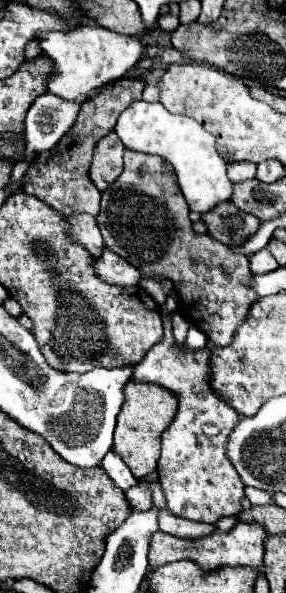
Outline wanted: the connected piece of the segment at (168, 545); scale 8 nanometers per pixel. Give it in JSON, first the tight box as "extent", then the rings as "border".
{"extent":[148,522,268,570],"border":[[[238,522],[230,532],[212,532],[206,538],[200,540],[184,540],[176,536],[168,536],[164,532],[156,532],[150,540],[148,560],[154,566],[162,566],[176,560],[194,560],[204,570],[216,570],[220,566],[250,566],[260,570],[262,558],[264,558],[264,540],[268,538],[268,532],[264,532],[264,526]]]}

